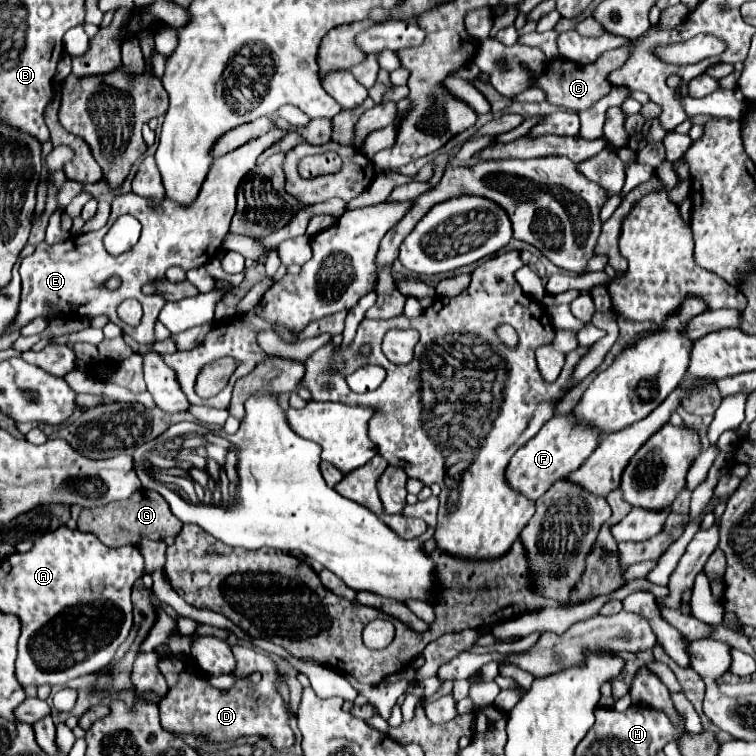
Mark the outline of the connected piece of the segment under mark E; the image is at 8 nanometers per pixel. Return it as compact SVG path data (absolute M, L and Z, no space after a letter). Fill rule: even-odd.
M274 129L274 131L270 131L270 135L264 135L262 139L254 139L250 143L234 149L232 153L218 157L214 161L214 167L210 167L210 175L206 177L198 197L190 205L178 205L176 201L172 201L168 197L164 197L160 203L152 205L150 199L138 197L134 193L124 193L112 201L110 219L102 229L82 233L76 239L70 237L68 241L52 245L52 247L48 243L40 243L36 247L36 253L22 259L22 265L20 265L22 301L20 301L20 309L18 309L14 327L20 329L36 317L48 317L50 309L56 307L56 311L68 319L108 315L112 319L112 323L120 325L122 331L128 333L134 341L142 343L142 345L156 343L154 323L158 319L160 309L164 307L164 301L158 297L144 295L142 285L146 285L146 281L150 281L150 279L162 279L166 269L172 265L178 265L184 271L190 271L190 269L206 265L220 253L222 241L230 227L230 219L234 215L236 189L238 189L242 175L246 175L246 171L254 169L256 157L264 149L268 149L274 141L278 141L282 135L286 135L282 129ZM126 213L136 217L142 223L142 235L140 235L140 241L130 251L114 257L104 249L102 239L108 233L108 229L112 227L112 223L120 215L126 215ZM114 275L122 279L122 285L116 291L110 291L104 287L104 283ZM130 297L138 299L144 309L144 315L142 315L142 321L138 327L126 325L116 315L118 305Z

